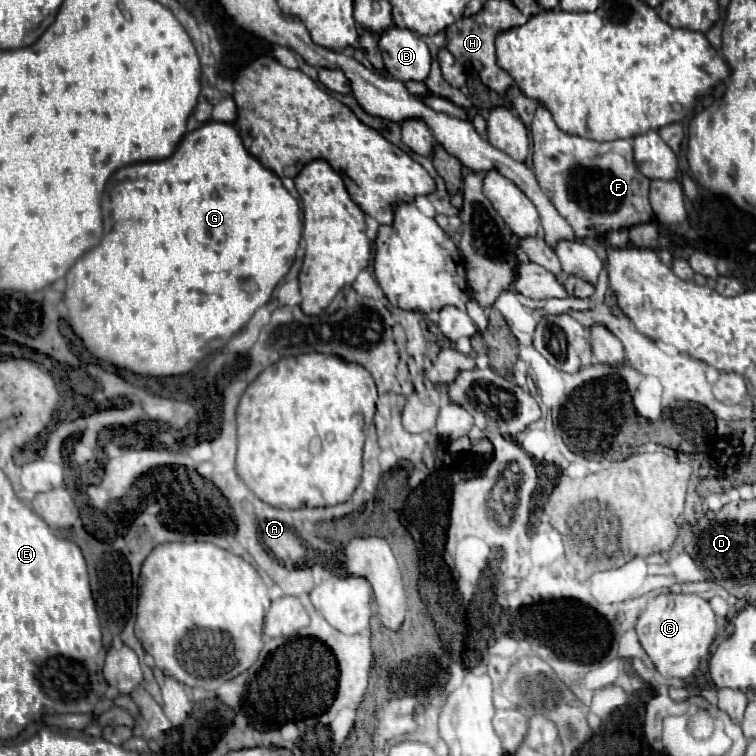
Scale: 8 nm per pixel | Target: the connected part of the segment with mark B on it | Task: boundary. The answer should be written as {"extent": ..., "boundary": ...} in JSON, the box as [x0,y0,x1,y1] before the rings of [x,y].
{"extent":[379,26,431,82],"boundary":[[[391,26],[379,34],[379,50],[387,72],[401,82],[423,82],[431,68],[427,44],[411,30]]]}

